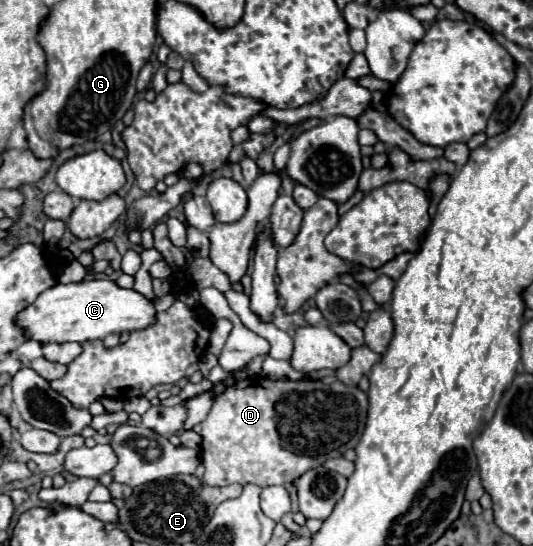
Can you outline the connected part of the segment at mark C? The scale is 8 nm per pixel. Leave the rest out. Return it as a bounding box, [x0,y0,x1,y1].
[16,279,156,343]

